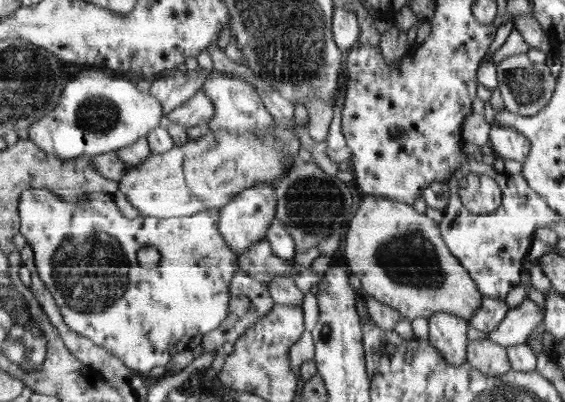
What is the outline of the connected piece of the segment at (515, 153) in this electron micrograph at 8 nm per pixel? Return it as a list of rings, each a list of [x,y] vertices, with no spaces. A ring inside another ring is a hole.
[[[490,124],[488,142],[492,154],[501,160],[522,163],[530,154],[530,141],[515,129]]]

